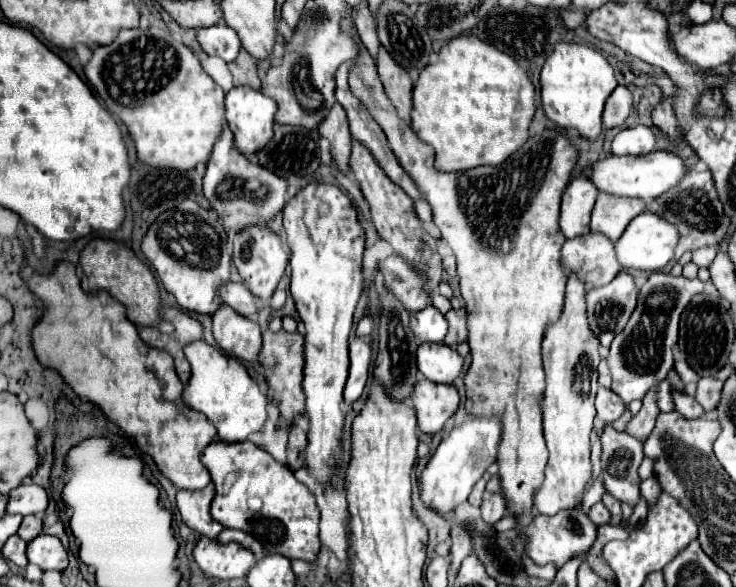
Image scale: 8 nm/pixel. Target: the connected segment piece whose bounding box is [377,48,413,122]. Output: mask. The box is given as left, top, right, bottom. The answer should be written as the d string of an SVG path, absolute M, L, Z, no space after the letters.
M383 48L379 50L377 72L385 86L385 94L389 96L389 100L393 102L393 106L397 110L397 116L401 116L401 120L405 120L405 122L411 122L413 82L411 82L409 72L403 70L401 66L397 66L395 60Z

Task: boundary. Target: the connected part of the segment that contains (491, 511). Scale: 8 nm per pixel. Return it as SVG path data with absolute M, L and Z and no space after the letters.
M493 474L487 482L485 494L483 494L483 504L481 504L481 516L485 522L495 524L499 522L507 512L507 500L501 492L501 480L499 474Z

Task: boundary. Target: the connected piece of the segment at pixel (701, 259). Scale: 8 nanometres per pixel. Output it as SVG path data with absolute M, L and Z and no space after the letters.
M701 248L701 250L695 250L693 252L693 262L699 266L699 268L709 268L709 264L713 262L717 250L715 248Z

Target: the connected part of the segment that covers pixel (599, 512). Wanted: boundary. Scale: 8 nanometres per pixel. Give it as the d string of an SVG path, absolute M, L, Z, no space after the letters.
M597 502L597 504L593 504L591 506L591 510L589 510L589 518L597 524L597 526L601 526L601 524L605 524L605 522L609 522L609 510L605 508L605 504L603 502Z

